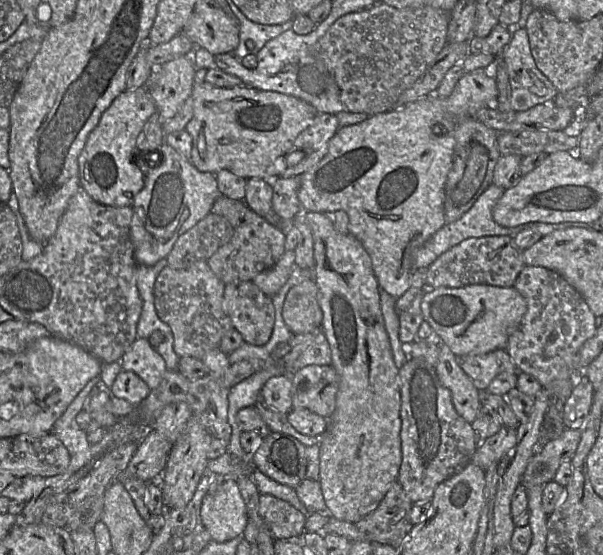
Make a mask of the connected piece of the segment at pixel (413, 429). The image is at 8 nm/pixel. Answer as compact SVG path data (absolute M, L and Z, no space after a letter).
M408 358L399 369L401 451L397 482L412 502L430 502L436 487L472 462L477 444L471 425L455 410L450 391L440 383L435 366Z

